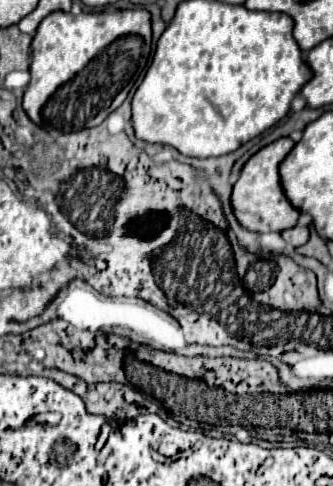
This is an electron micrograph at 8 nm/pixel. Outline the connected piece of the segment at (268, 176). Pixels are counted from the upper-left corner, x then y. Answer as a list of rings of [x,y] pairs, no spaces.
[[[280,138],[268,146],[264,146],[260,152],[256,152],[242,168],[242,174],[238,182],[234,184],[232,192],[232,206],[238,222],[252,230],[252,232],[282,232],[286,228],[296,226],[300,210],[294,208],[280,184],[280,162],[286,158],[286,154],[294,148],[294,140]]]

